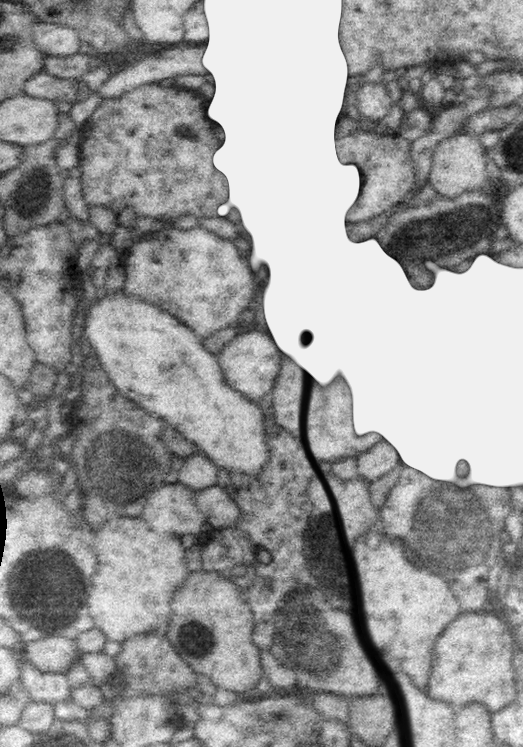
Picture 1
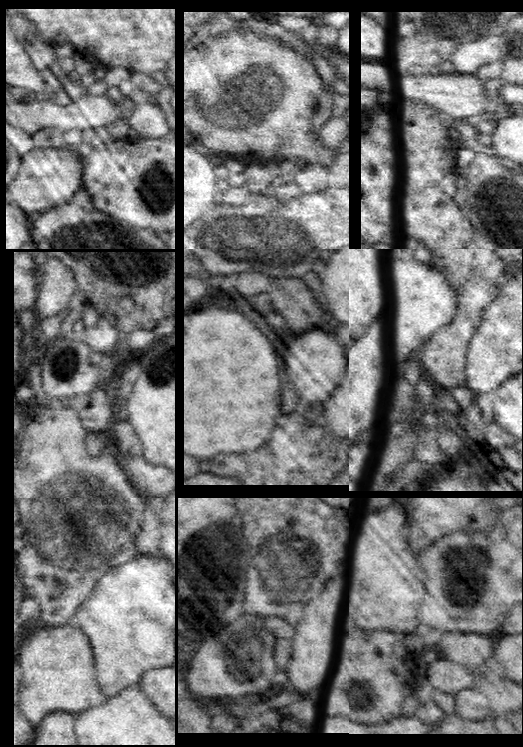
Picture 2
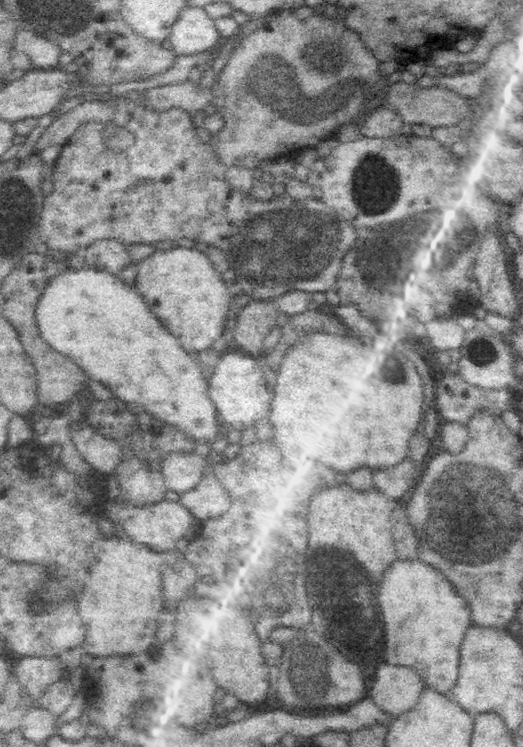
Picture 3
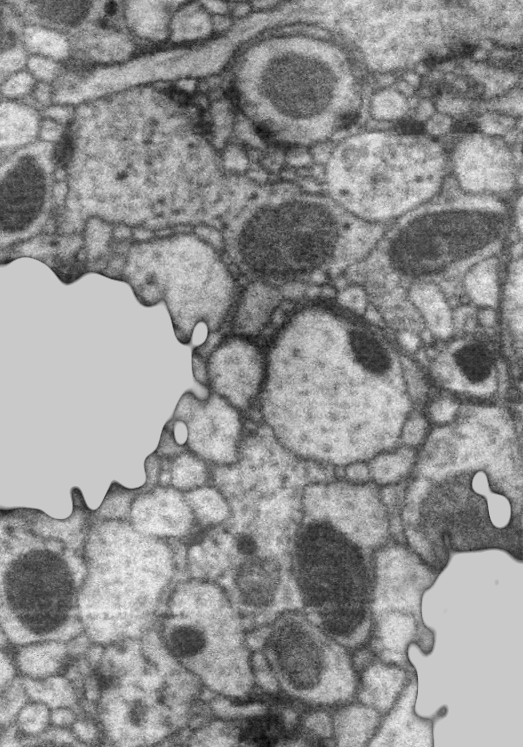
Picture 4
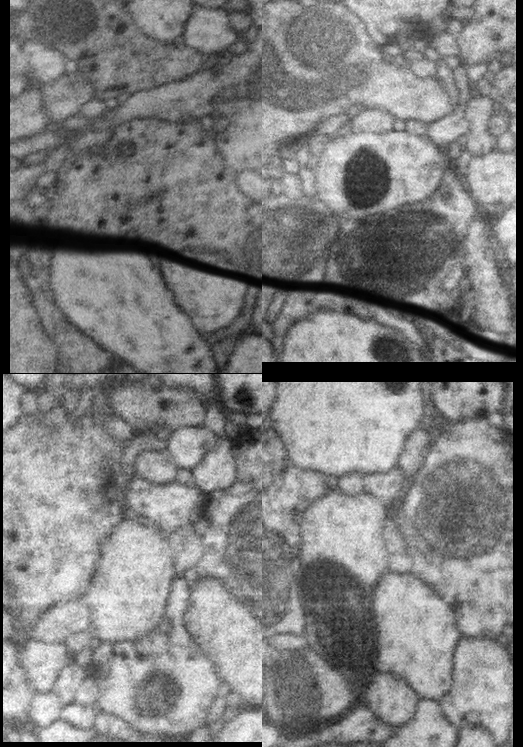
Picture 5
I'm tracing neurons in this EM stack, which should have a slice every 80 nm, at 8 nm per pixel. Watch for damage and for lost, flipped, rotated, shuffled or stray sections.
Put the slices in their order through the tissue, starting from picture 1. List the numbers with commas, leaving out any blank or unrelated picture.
1, 4, 2, 3, 5

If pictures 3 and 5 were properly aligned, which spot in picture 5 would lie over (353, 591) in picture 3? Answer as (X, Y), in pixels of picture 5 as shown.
(343, 595)

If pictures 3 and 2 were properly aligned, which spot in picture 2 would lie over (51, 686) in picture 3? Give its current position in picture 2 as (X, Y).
(452, 665)

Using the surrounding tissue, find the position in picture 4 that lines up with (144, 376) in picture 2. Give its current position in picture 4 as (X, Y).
(399, 373)

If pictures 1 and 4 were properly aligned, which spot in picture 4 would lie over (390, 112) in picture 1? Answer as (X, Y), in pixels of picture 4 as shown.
(408, 109)

